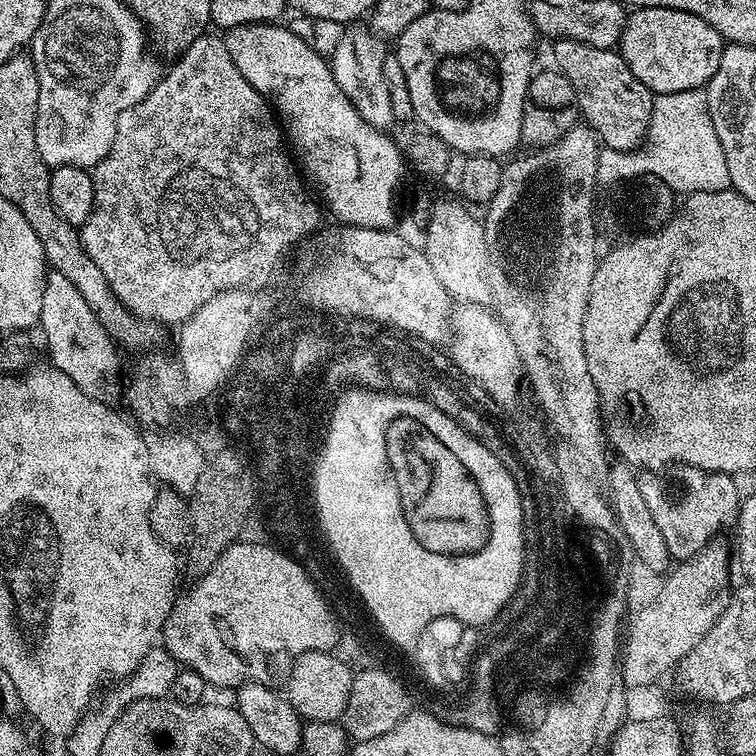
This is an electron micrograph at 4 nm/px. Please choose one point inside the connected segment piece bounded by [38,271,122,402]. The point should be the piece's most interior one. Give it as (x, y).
(78, 344)

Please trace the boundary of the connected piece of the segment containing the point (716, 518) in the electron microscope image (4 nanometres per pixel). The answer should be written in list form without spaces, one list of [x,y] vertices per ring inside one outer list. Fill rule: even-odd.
[[[689,464],[673,466],[663,474],[644,474],[639,477],[642,495],[646,498],[647,509],[651,517],[658,524],[662,535],[666,538],[666,546],[673,561],[689,560],[698,554],[707,544],[713,543],[719,528],[724,528],[733,523],[734,517],[739,513],[742,503],[742,492],[736,489],[736,484],[727,472],[707,472]]]

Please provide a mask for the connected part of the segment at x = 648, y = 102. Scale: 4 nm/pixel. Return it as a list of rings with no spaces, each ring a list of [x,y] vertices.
[[[557,39],[552,48],[552,60],[556,71],[570,78],[583,123],[593,128],[603,147],[619,152],[633,152],[644,143],[650,118],[654,94],[645,84],[638,82],[620,57],[619,51],[610,48],[595,48],[577,40]]]

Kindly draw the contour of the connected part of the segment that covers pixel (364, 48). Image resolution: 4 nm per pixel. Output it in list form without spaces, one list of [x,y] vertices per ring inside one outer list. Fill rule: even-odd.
[[[356,22],[345,27],[342,40],[330,58],[332,77],[340,93],[356,107],[365,122],[381,130],[388,130],[396,120],[394,110],[390,110],[390,86],[384,80],[384,63],[390,54],[386,45],[367,23]]]

